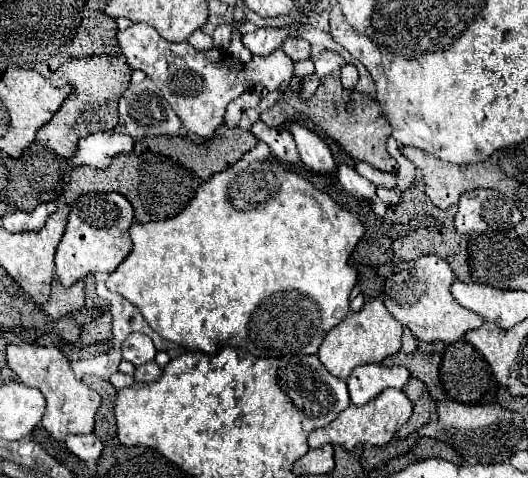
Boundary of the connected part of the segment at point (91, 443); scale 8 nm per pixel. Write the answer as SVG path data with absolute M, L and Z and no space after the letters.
M89 433L89 435L69 435L69 437L65 437L65 443L67 443L69 451L73 451L83 461L97 459L103 451L103 443L93 433Z

